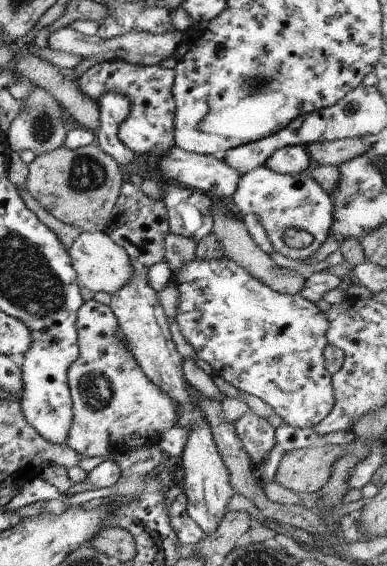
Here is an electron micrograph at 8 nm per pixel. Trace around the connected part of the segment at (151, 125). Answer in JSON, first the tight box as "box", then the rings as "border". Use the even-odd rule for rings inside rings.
{"box":[76,59,175,155],"border":[[[111,59],[94,64],[76,79],[80,94],[89,101],[98,102],[104,92],[116,92],[128,98],[128,116],[120,122],[116,134],[118,140],[134,155],[156,155],[168,151],[173,144],[173,120],[175,104],[172,98],[174,71],[158,65],[136,65]]]}

